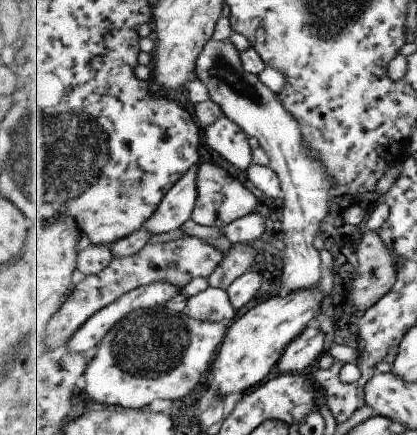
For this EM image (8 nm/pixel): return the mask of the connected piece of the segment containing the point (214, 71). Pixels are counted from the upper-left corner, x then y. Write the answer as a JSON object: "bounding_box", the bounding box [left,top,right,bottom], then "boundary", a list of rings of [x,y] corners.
{"bounding_box":[197,40,341,291],"boundary":[[[229,40],[209,42],[202,56],[198,59],[197,77],[208,87],[211,100],[222,110],[225,116],[234,121],[249,137],[258,138],[262,148],[270,156],[269,166],[276,171],[284,190],[284,285],[288,291],[313,288],[321,282],[321,254],[314,247],[316,235],[330,213],[330,202],[341,198],[336,192],[335,180],[329,175],[319,155],[305,142],[298,122],[292,113],[285,109],[260,77],[245,71],[241,52]]]}

